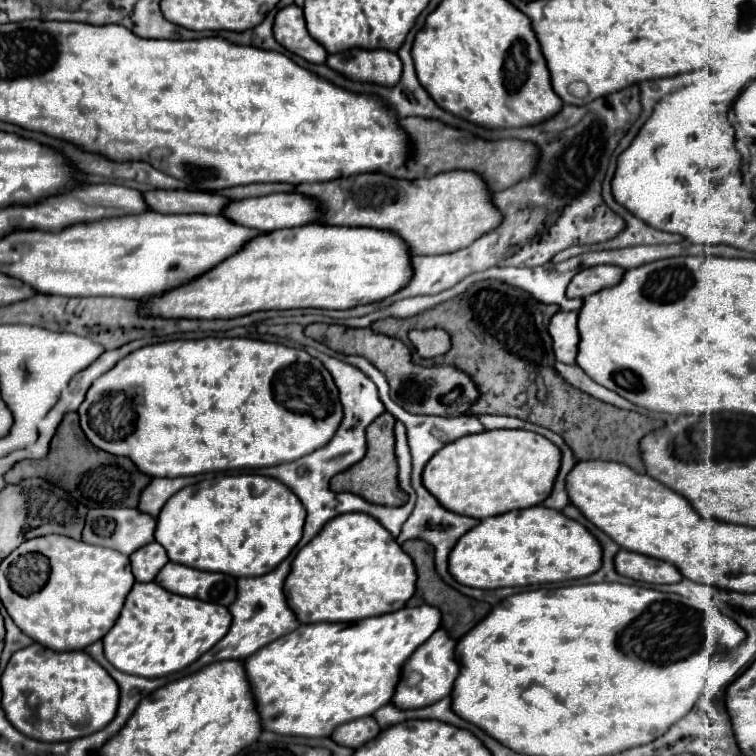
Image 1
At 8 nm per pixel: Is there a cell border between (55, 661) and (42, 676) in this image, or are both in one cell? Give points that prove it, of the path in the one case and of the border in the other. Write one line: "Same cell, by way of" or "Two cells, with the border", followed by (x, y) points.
Same cell, by way of (47, 668)

